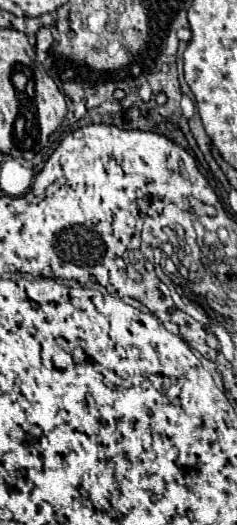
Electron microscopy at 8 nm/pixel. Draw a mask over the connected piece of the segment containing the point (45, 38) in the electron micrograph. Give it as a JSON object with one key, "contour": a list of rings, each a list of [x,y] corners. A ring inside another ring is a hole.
{"contour":[[[40,28],[40,32],[36,34],[36,52],[46,52],[52,46],[54,38],[50,34],[48,28]]]}

